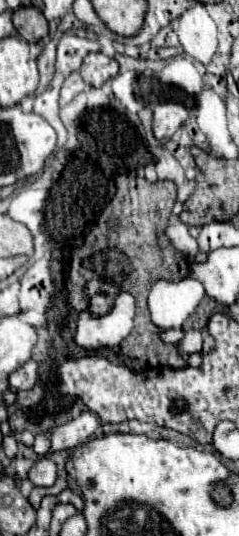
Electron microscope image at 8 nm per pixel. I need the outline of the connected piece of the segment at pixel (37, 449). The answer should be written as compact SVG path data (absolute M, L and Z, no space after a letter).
M48 433L36 435L36 441L34 441L32 449L34 449L34 453L38 453L38 455L44 457L44 453L48 453L48 449L50 449L50 435Z

